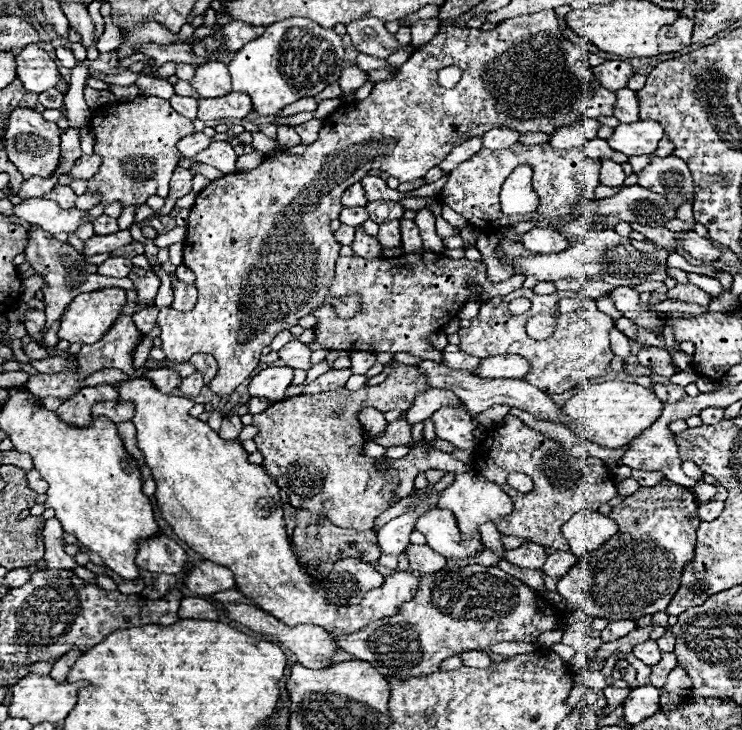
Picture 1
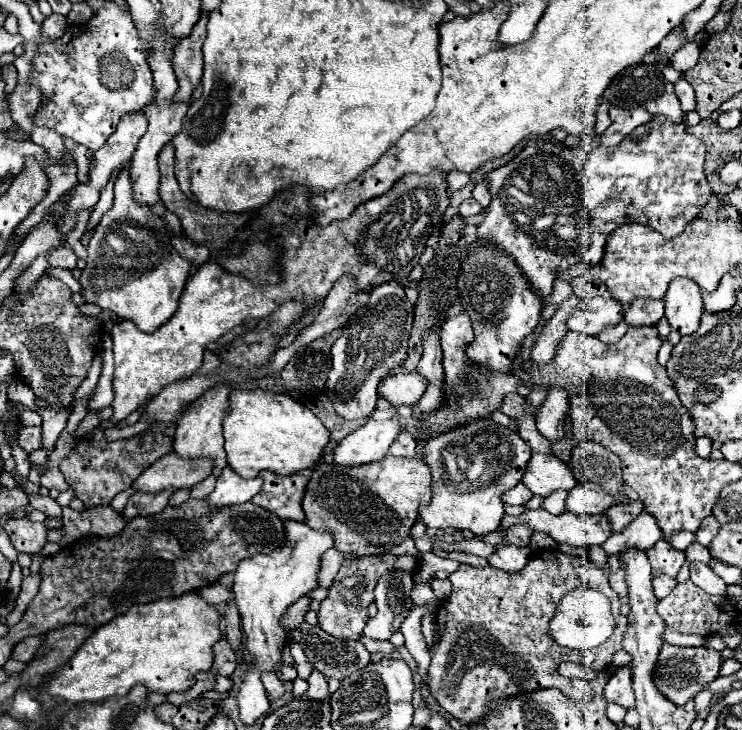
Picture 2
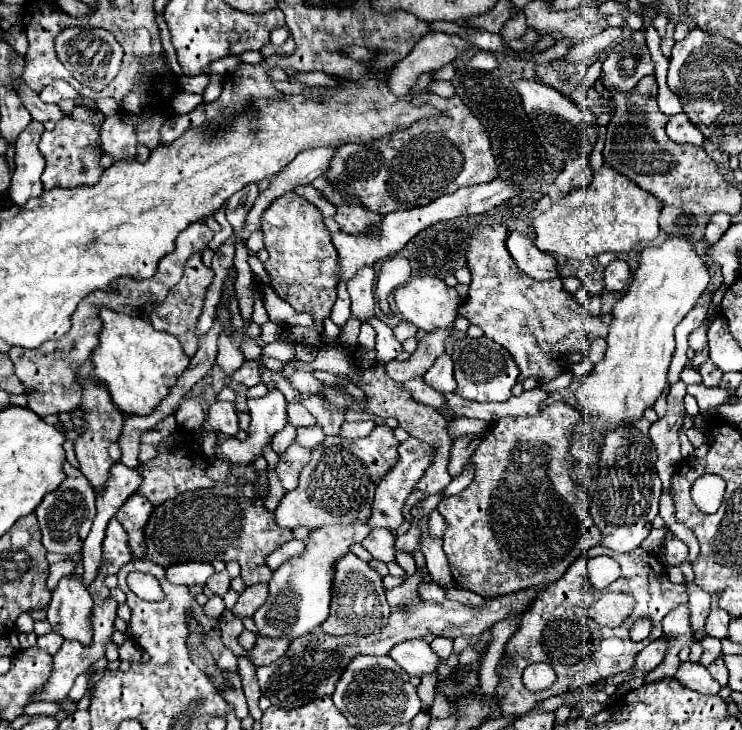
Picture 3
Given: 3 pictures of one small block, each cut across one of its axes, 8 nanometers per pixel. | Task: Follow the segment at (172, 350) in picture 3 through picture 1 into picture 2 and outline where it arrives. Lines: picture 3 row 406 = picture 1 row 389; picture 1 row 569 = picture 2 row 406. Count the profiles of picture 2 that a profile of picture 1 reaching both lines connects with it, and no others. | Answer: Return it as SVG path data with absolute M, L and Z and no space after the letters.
M242 390L230 392L230 410L224 416L224 448L230 458L230 468L242 478L256 478L260 470L270 470L274 474L292 474L304 468L312 468L316 458L322 454L330 440L326 426L312 414L310 408L300 404L288 394L276 394L272 390Z

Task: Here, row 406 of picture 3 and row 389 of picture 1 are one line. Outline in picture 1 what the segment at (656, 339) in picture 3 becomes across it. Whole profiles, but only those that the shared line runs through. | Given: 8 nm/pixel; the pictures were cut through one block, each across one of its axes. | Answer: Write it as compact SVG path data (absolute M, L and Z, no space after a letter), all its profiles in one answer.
M610 380L578 388L578 394L562 406L562 414L570 418L570 430L574 436L590 440L602 448L620 448L632 442L650 424L654 424L662 412L662 406L664 404L652 390L638 384Z

